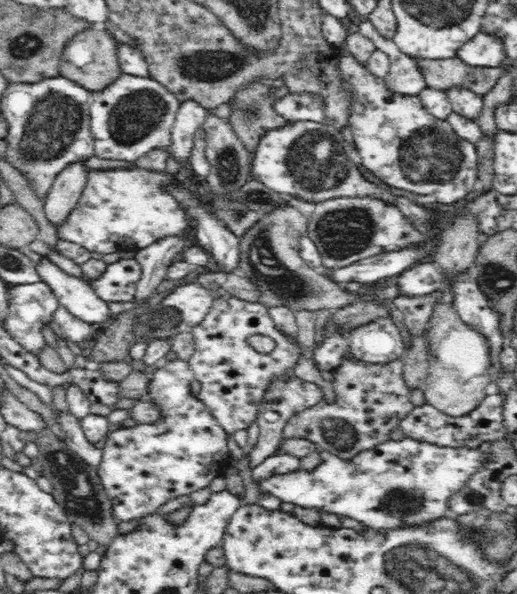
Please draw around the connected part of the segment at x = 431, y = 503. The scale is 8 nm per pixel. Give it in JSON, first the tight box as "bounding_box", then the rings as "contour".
{"bounding_box":[254,437,489,529],"contour":[[[406,437],[402,440],[388,439],[385,443],[368,451],[362,451],[350,460],[344,460],[326,450],[319,452],[320,464],[312,470],[302,468],[291,473],[276,475],[266,480],[254,480],[261,492],[268,492],[301,507],[326,510],[338,517],[354,518],[374,529],[390,529],[402,525],[425,525],[439,517],[451,516],[446,502],[456,489],[462,488],[466,480],[479,469],[489,456],[481,454],[479,448],[442,447]]]}

